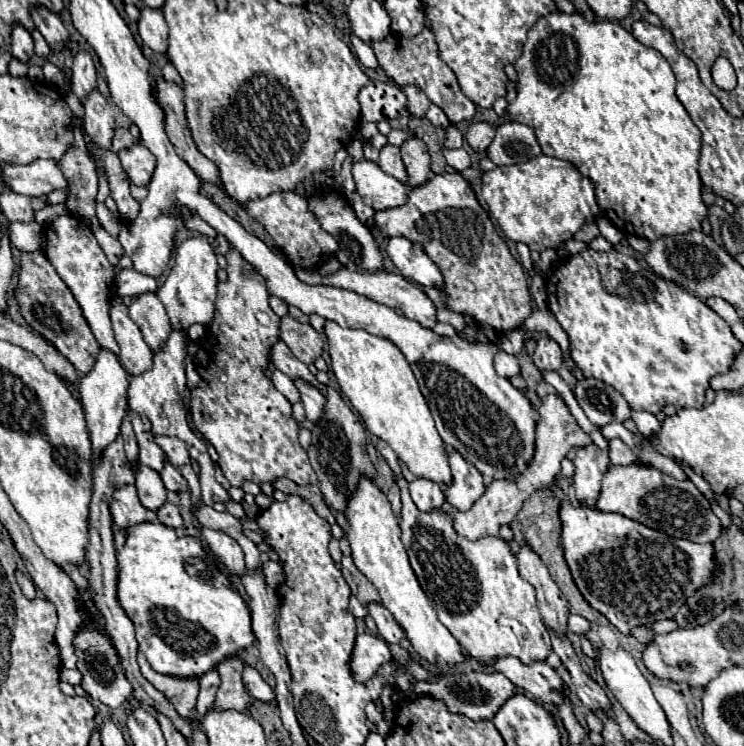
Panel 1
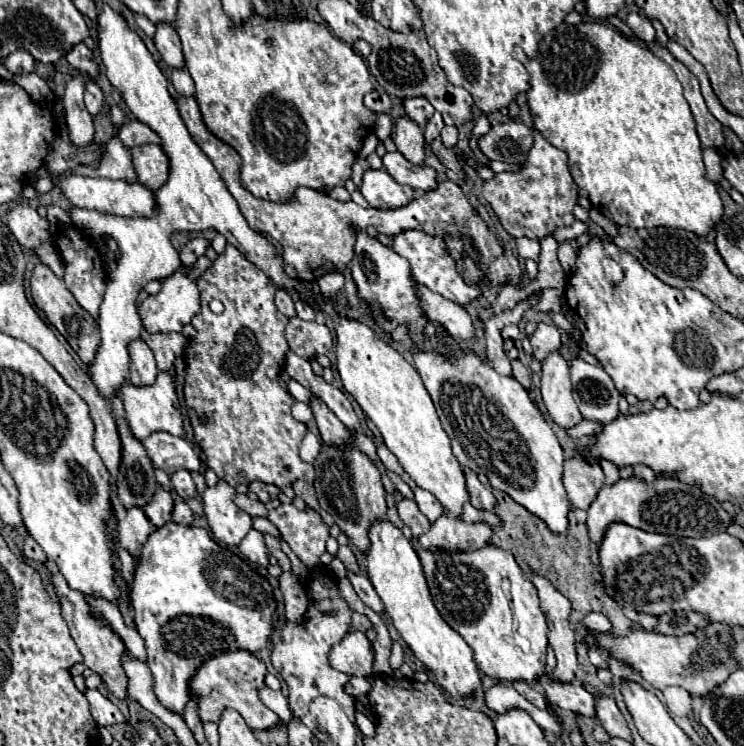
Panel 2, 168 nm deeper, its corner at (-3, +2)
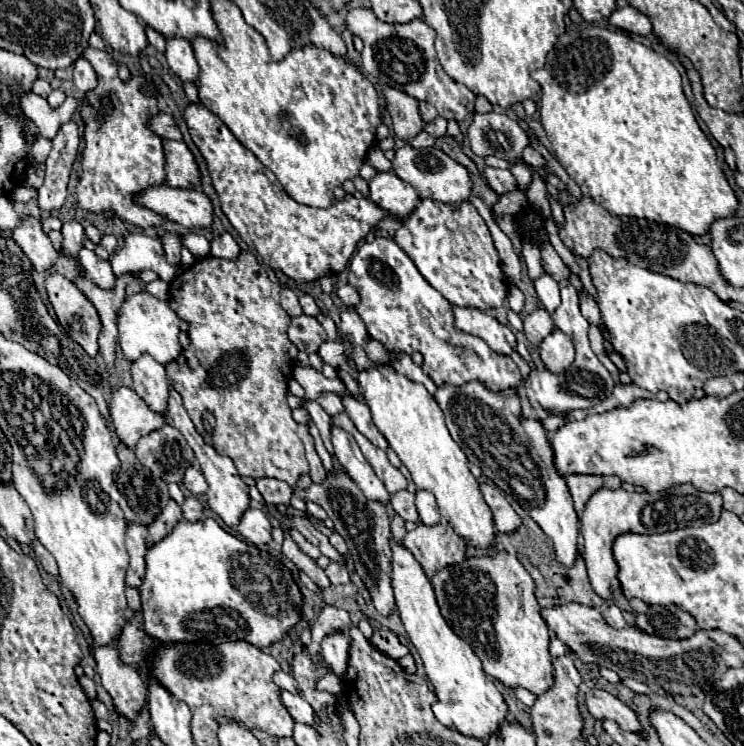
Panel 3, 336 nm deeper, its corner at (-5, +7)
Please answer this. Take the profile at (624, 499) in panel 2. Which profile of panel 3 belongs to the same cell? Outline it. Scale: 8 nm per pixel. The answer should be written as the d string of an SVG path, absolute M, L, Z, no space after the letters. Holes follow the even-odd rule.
M692 484L672 486L664 492L626 492L624 488L610 490L602 488L592 494L590 502L584 508L584 514L580 516L582 524L582 556L586 560L588 578L592 588L598 596L610 600L610 580L616 576L618 566L612 558L612 542L616 536L624 532L638 532L638 534L656 534L656 532L668 532L676 528L686 526L704 526L710 522L716 522L722 512L722 496L696 490Z

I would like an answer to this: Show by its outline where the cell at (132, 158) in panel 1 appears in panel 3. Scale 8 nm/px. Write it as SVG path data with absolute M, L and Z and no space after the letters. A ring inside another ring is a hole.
M164 140L164 156L166 156L164 184L172 188L192 188L200 184L196 160L184 142Z

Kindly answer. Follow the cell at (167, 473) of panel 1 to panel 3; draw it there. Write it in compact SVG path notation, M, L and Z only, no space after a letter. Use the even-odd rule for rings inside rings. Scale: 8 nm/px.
M192 466L184 472L182 484L184 484L184 486L186 486L194 496L200 496L200 494L204 494L204 492L208 490L208 484L206 484L202 472L196 470L196 468L192 468Z

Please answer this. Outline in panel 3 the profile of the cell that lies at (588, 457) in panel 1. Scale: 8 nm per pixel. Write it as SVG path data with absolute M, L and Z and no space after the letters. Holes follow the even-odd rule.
M570 474L566 476L566 484L574 498L574 510L580 514L590 500L590 496L602 488L602 476L586 476L586 474Z

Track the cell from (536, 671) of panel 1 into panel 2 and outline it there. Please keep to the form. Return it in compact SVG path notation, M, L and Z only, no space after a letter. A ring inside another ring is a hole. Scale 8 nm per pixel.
M548 673L540 677L540 683L544 687L546 699L552 705L556 705L560 709L570 709L570 711L574 711L578 715L584 715L584 717L594 717L596 715L596 699L582 685L558 683Z

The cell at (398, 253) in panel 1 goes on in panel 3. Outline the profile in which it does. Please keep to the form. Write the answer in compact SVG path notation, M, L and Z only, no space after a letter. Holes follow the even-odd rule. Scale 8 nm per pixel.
M422 200L396 232L394 242L412 258L420 274L434 286L450 304L478 310L500 308L508 294L508 284L500 268L490 230L478 210L470 202L460 206Z

